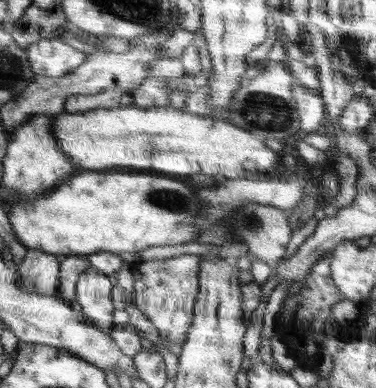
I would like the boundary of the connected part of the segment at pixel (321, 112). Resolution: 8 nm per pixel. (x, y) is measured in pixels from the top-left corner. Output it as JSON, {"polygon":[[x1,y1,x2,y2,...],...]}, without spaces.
{"polygon":[[297,80,294,81,291,94,296,102,299,113,300,130,299,137,321,130,321,122,325,120,326,108,319,92,309,90]]}

